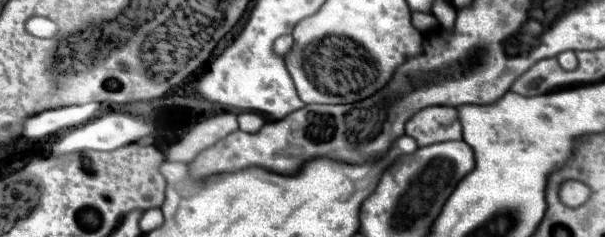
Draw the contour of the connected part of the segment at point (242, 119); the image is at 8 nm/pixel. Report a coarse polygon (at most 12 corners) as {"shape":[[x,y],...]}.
{"shape":[[243,111],[239,129],[255,133],[265,123],[263,115]]}

